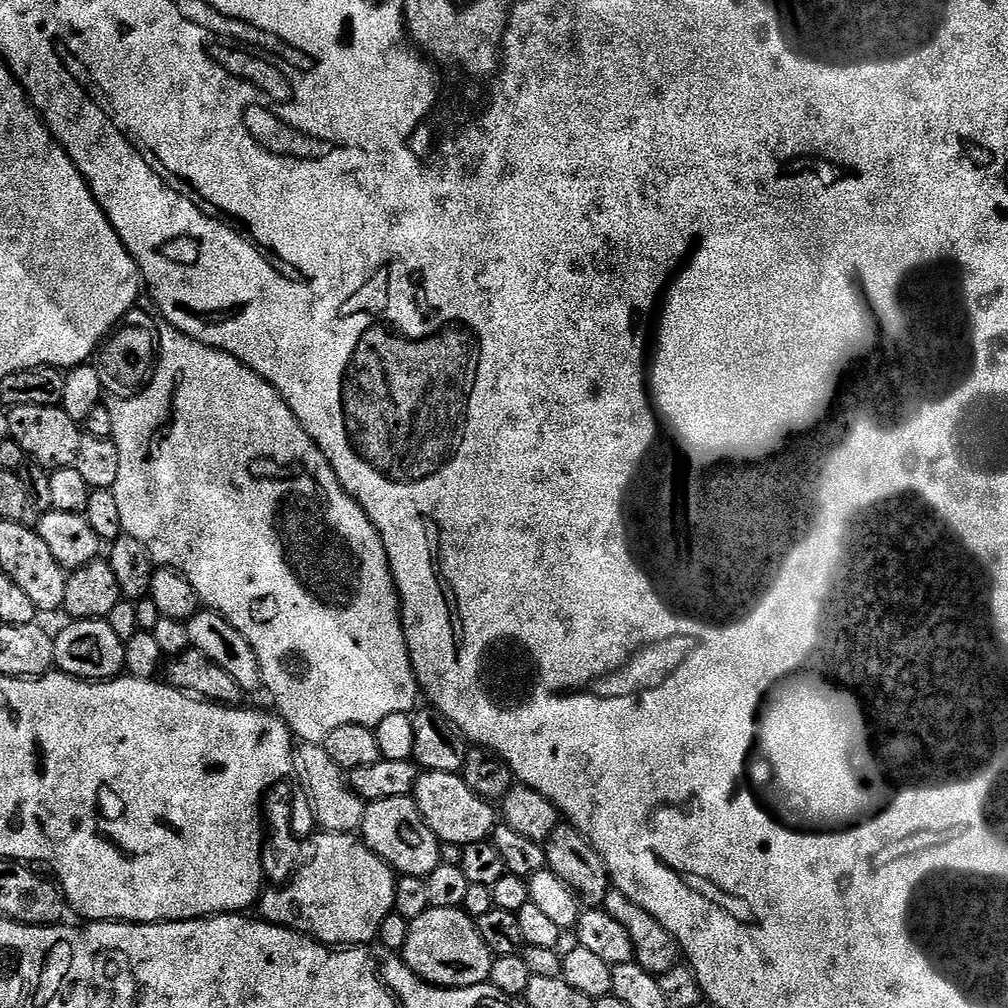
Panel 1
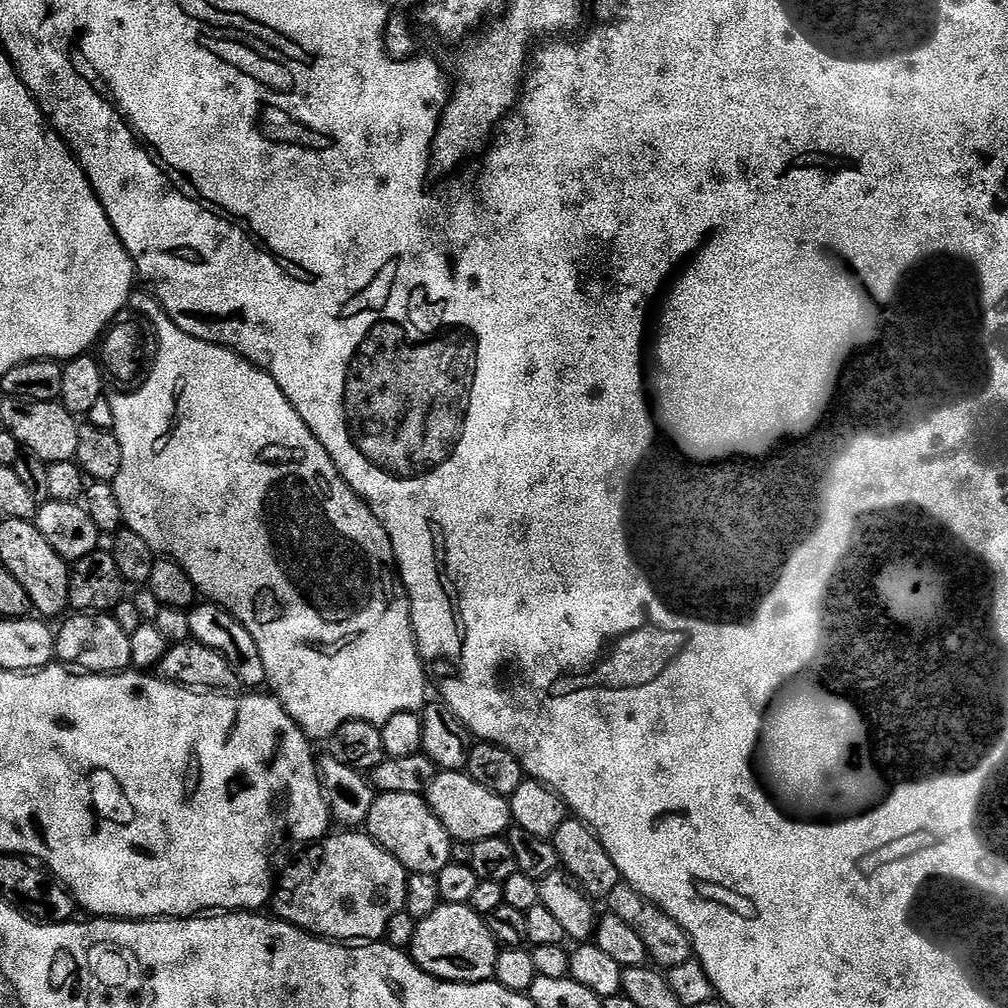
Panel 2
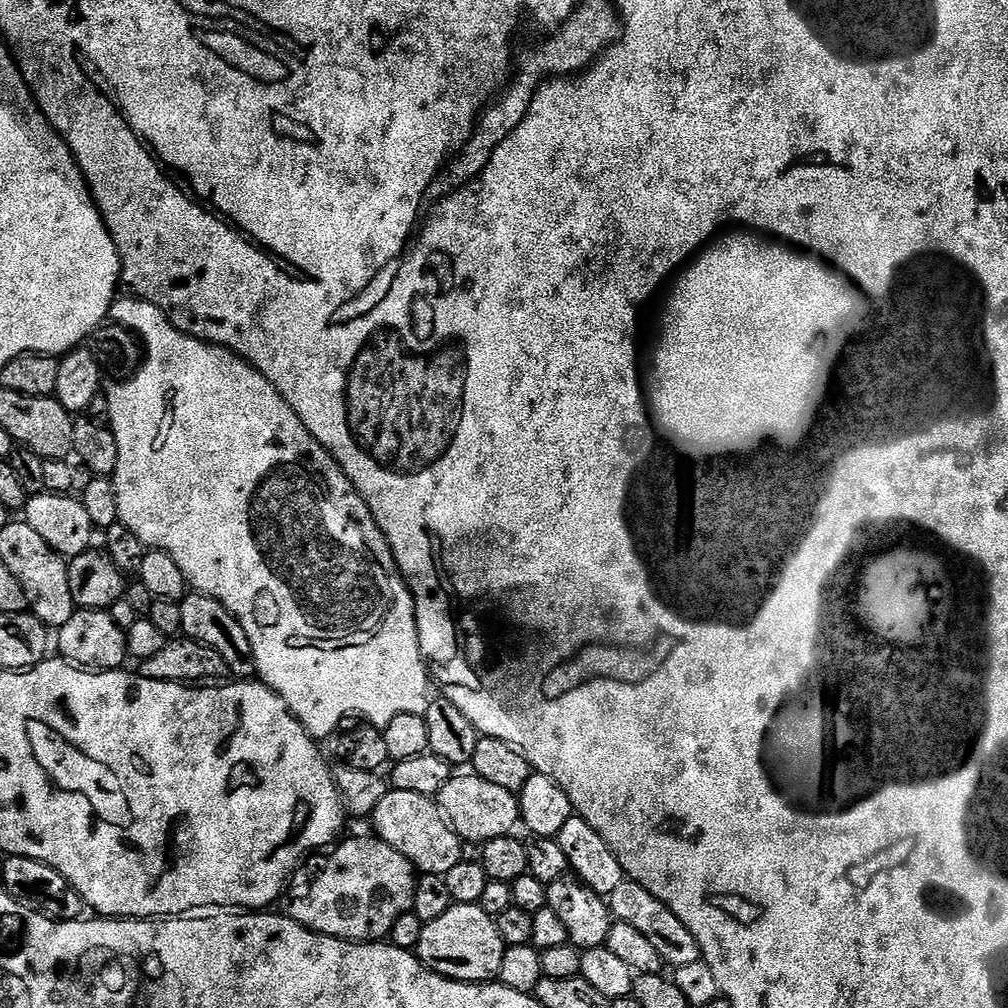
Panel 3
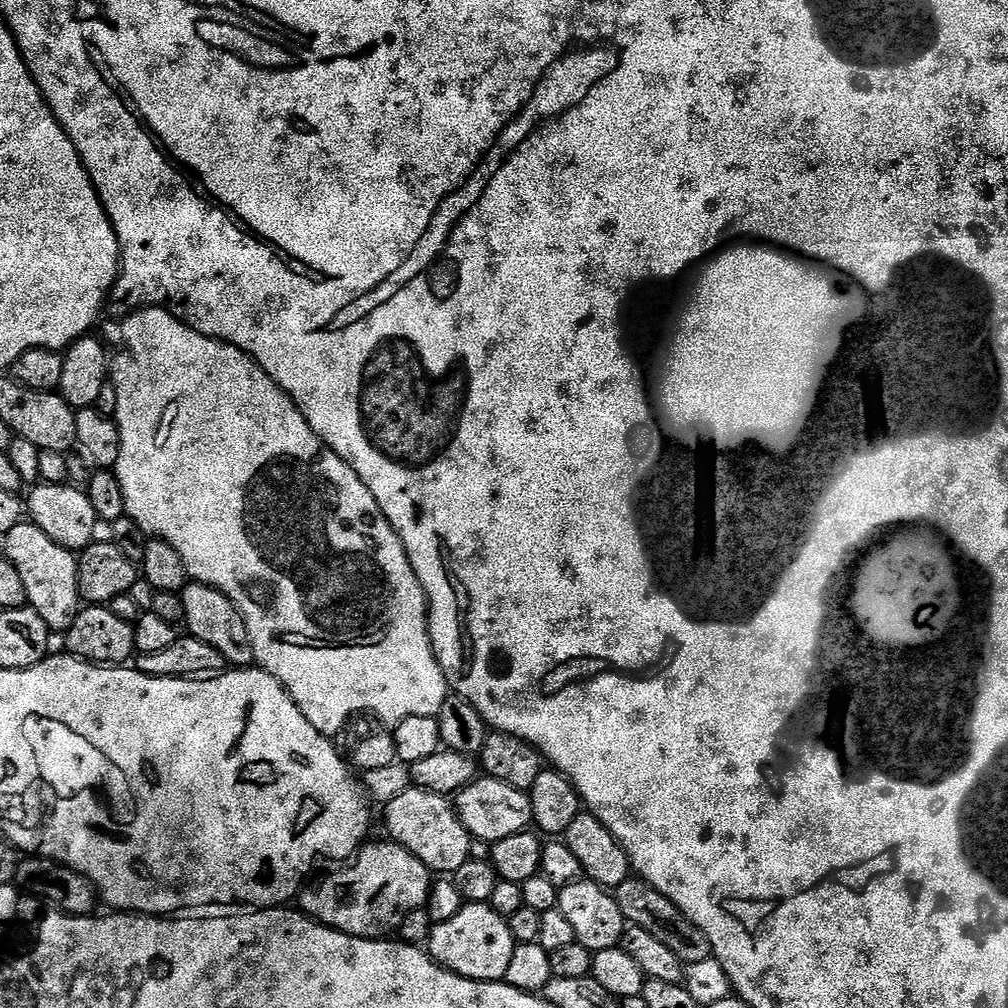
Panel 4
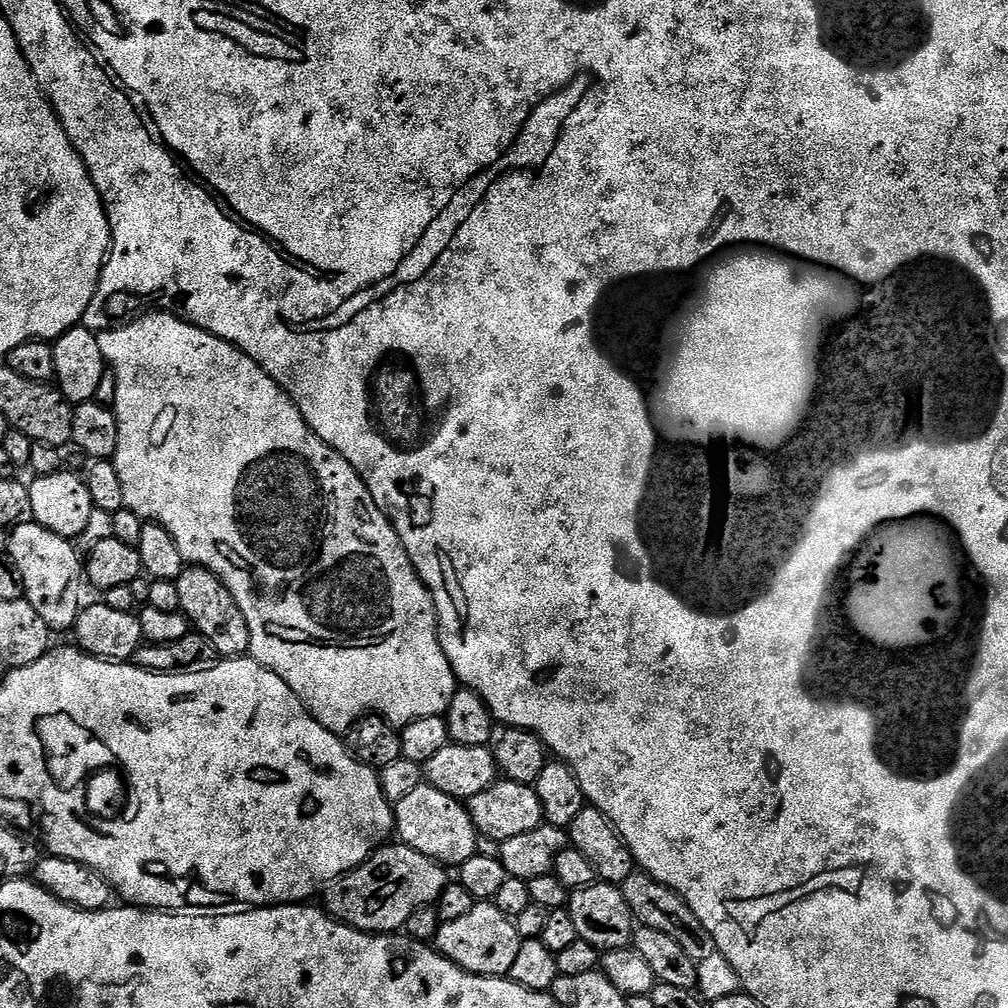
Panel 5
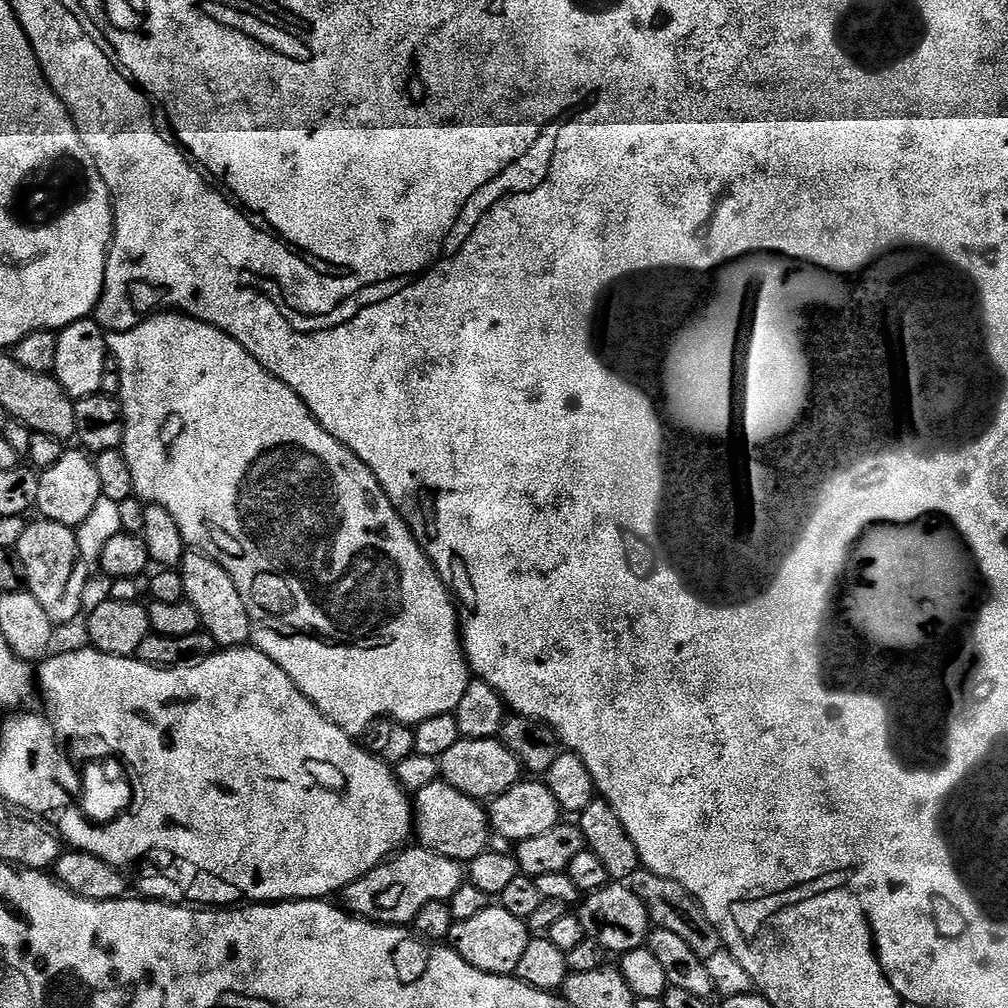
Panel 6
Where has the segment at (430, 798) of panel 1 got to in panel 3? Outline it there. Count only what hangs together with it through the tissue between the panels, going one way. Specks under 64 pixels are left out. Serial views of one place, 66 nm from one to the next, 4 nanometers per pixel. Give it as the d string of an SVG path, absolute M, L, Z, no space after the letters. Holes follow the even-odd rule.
M454 774L446 786L442 786L438 803L448 823L458 833L461 841L485 844L490 838L511 836L520 824L520 798L517 793L502 790L494 782L475 774Z

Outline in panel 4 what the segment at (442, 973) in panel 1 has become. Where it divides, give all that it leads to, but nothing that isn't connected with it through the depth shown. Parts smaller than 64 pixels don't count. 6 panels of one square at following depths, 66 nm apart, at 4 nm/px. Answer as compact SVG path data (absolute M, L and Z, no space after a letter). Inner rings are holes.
M465 903L464 908L450 918L450 922L433 924L426 951L437 964L468 980L500 982L510 966L516 945L507 919L497 914L491 903Z

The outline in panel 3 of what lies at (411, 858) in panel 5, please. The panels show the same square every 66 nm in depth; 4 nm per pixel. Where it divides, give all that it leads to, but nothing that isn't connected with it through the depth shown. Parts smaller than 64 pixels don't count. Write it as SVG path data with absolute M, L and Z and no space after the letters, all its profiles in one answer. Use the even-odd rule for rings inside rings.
M375 834L356 836L353 840L341 839L331 852L328 865L317 874L316 881L308 888L308 893L298 897L286 908L287 915L312 932L333 936L339 940L380 942L391 937L394 922L398 922L404 912L412 911L414 906L418 873L412 863L402 858L402 854L394 850L394 846L386 846L386 842L382 842Z

